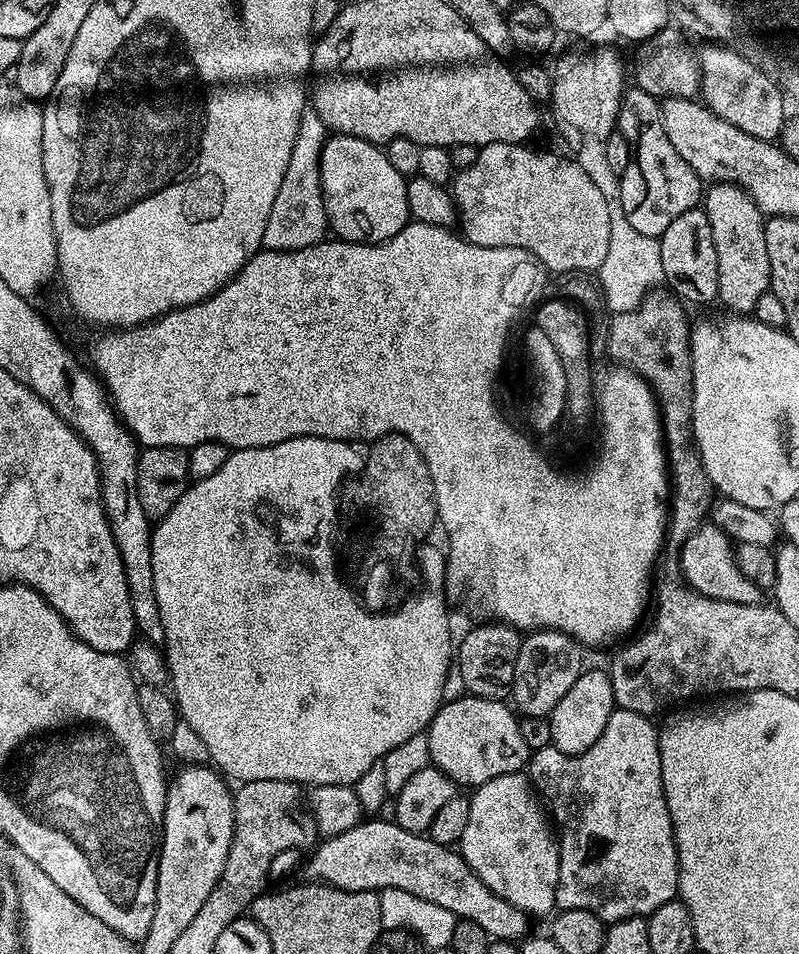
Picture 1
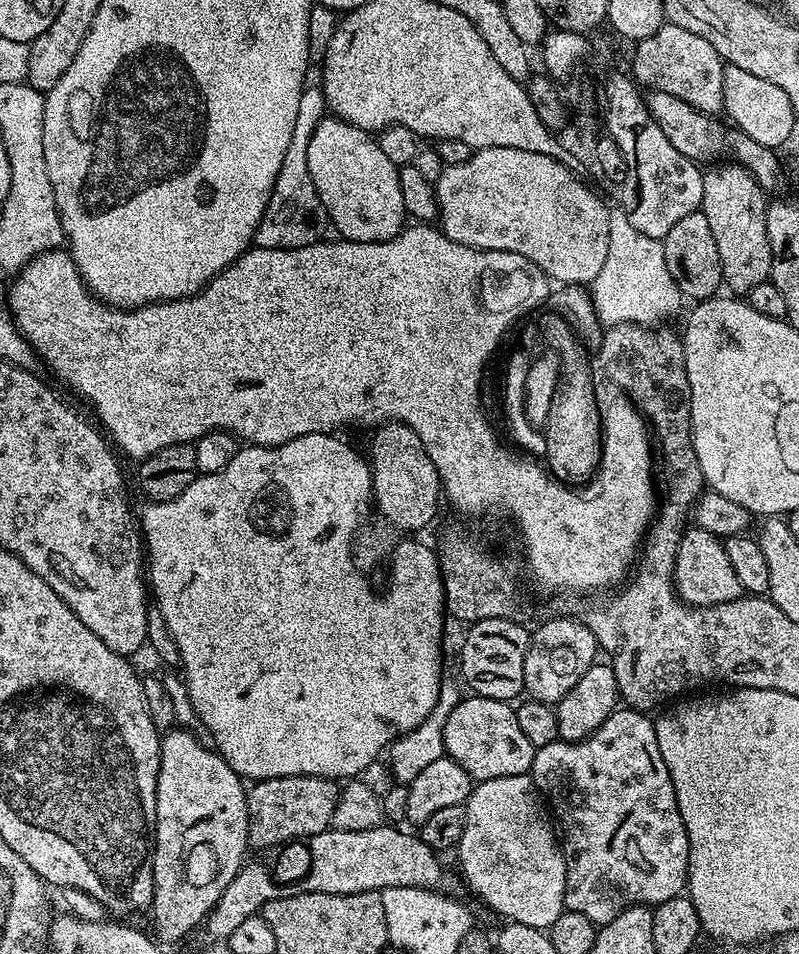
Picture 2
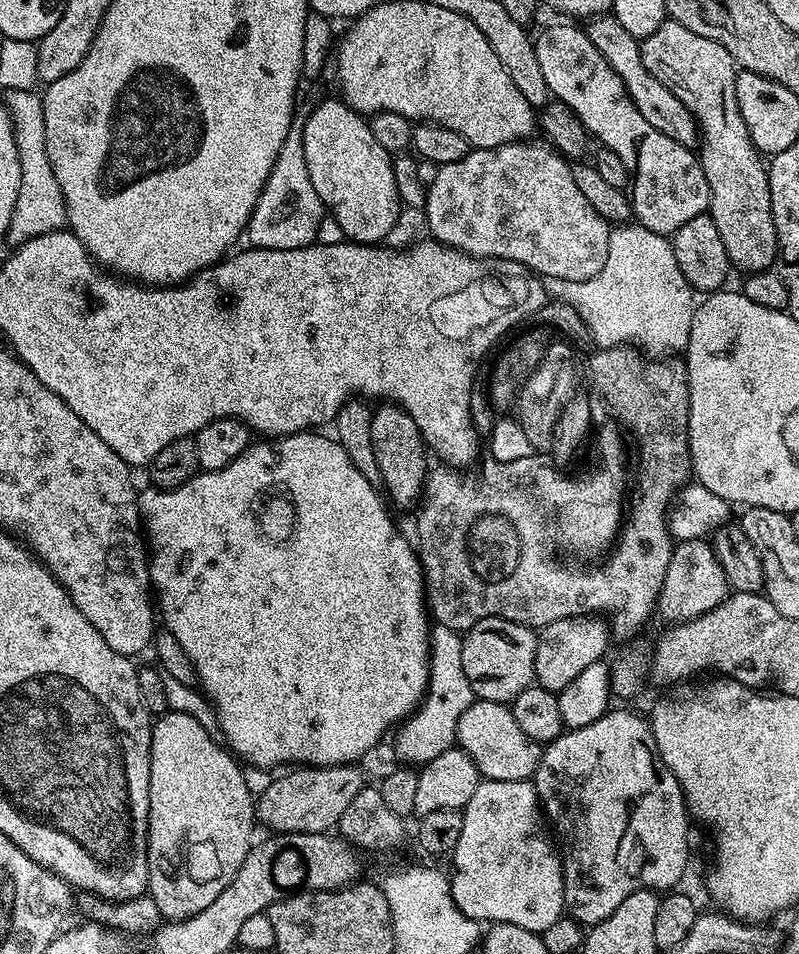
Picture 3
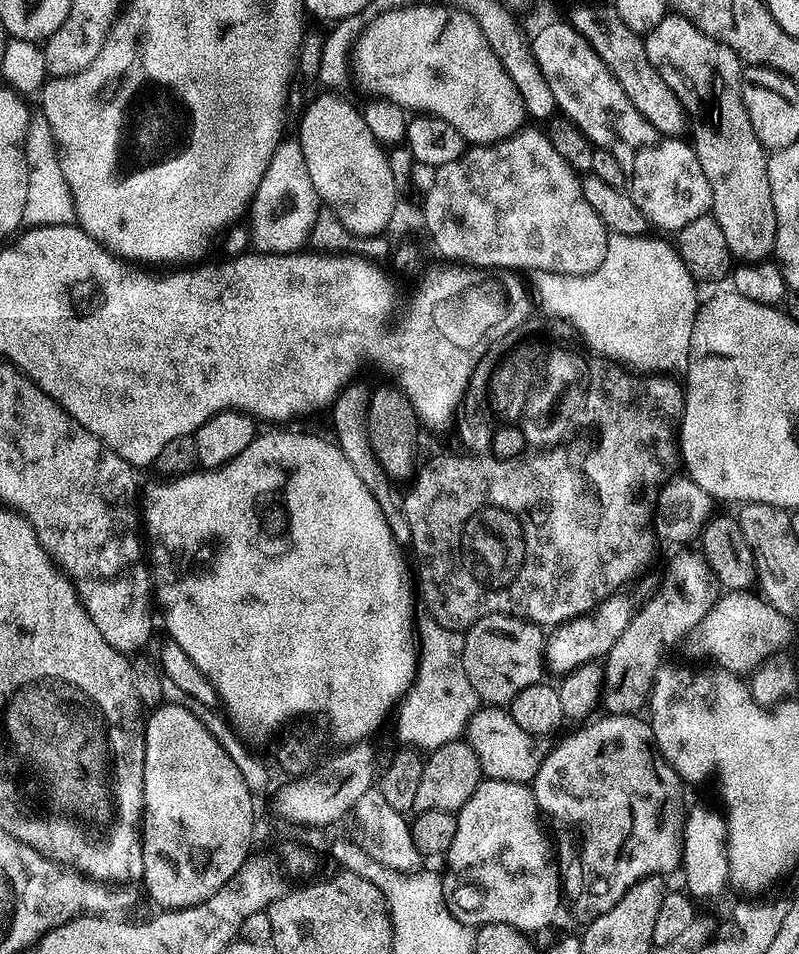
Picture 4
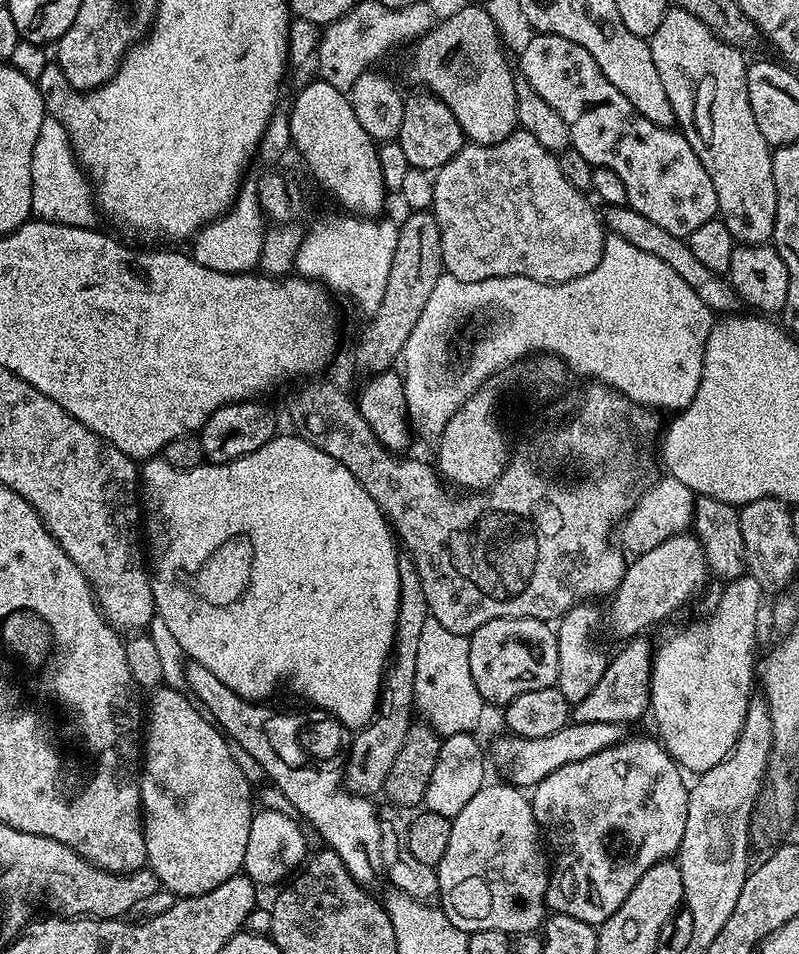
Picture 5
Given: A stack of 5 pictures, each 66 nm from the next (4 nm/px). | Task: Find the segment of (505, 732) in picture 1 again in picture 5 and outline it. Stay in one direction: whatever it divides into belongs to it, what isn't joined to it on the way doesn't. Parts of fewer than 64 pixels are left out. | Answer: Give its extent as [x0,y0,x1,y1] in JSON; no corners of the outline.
[496,722,625,790]

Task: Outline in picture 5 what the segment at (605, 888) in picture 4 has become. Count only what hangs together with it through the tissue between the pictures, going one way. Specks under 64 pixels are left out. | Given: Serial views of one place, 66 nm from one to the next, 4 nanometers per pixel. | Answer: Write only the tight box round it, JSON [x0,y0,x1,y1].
[530,736,690,926]

